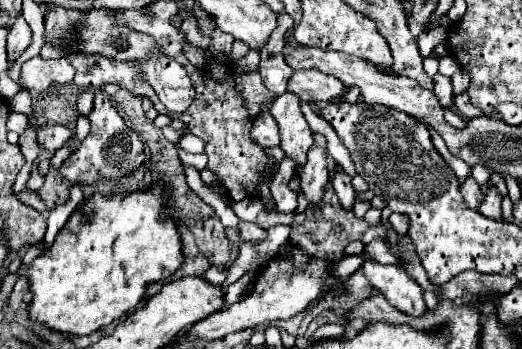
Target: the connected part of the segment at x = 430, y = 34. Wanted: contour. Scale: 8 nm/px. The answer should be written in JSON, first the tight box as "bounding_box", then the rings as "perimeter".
{"bounding_box":[418,28,446,58],"perimeter":[[[440,28],[422,30],[422,32],[418,34],[418,48],[420,48],[420,54],[422,54],[424,58],[428,58],[430,52],[432,52],[432,48],[434,48],[436,44],[444,42],[444,40],[446,40],[446,38],[442,38],[442,30],[440,30]]]}

